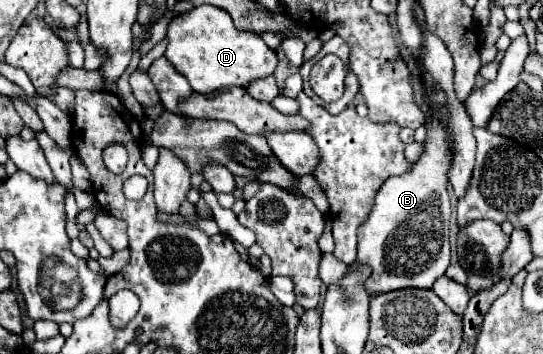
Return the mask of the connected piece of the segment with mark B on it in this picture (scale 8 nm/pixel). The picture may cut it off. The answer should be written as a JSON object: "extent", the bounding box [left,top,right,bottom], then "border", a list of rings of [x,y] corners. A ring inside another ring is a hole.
{"extent":[355,95,451,295],"border":[[[439,95],[435,101],[427,99],[427,105],[431,107],[431,123],[427,123],[427,139],[425,139],[425,153],[415,163],[415,169],[407,175],[391,177],[387,179],[381,189],[377,191],[375,203],[367,215],[367,219],[361,223],[357,231],[357,259],[355,267],[367,265],[371,269],[371,275],[363,283],[365,291],[373,295],[389,293],[395,289],[407,289],[407,287],[421,287],[431,289],[433,281],[437,281],[449,267],[449,217],[451,217],[451,205],[447,195],[447,143],[443,141],[443,127],[439,121],[439,115],[435,111],[435,103],[441,103],[443,95]]]}

